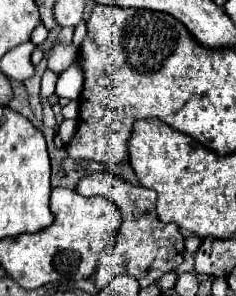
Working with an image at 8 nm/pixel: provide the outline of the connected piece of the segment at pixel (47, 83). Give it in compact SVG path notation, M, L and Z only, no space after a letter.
M45 71L43 79L41 79L41 93L39 93L39 99L45 101L49 95L55 93L55 83L57 83L57 75L53 71Z

